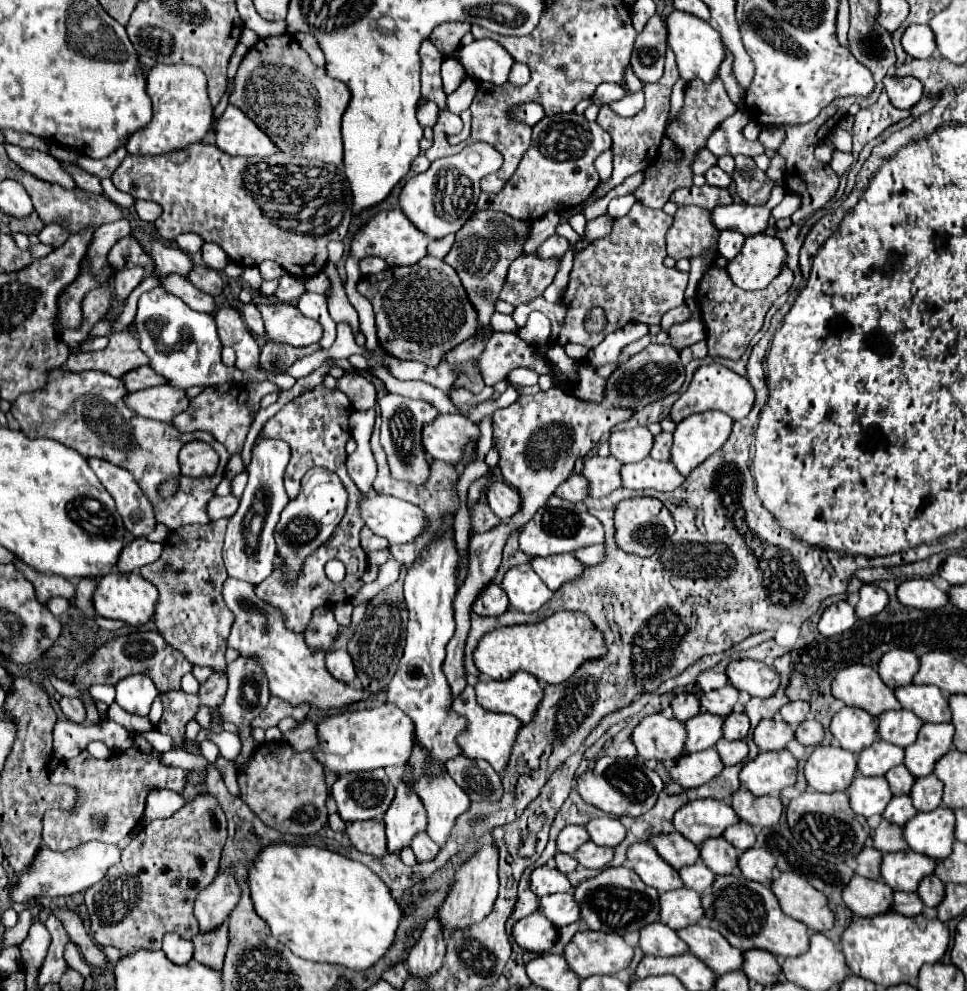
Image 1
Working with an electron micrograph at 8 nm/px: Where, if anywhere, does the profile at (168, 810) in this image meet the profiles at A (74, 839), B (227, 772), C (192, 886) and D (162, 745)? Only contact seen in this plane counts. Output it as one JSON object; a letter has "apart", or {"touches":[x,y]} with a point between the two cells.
{"A":{"touches":[153,790]},"B":"apart","C":{"touches":[167,818]},"D":"apart"}

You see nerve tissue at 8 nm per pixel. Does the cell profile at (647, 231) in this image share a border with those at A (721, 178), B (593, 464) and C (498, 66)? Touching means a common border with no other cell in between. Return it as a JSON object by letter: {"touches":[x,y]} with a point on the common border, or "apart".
{"A":"apart","B":"apart","C":"apart"}

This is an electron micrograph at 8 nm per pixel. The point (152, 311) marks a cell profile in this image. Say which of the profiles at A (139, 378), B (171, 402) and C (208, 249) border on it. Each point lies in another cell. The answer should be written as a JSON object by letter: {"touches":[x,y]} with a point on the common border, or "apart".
{"A":{"touches":[157,373]},"B":{"touches":[174,387]},"C":"apart"}

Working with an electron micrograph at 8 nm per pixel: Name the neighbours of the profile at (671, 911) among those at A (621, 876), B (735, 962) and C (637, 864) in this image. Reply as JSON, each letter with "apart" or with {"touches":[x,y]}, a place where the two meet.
{"A":{"touches":[658,906]},"B":{"touches":[688,925]},"C":{"touches":[671,890]}}

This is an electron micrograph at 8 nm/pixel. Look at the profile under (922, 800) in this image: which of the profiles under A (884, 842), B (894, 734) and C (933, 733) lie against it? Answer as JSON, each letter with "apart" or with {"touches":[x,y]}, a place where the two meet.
{"A":"apart","B":"apart","C":{"touches":[924,776]}}

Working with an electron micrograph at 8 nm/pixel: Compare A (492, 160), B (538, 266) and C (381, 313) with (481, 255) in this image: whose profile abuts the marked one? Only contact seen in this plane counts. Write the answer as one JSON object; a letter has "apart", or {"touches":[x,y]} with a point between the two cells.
{"A":{"touches":[466,222]},"B":{"touches":[506,275]},"C":{"touches":[464,288]}}

